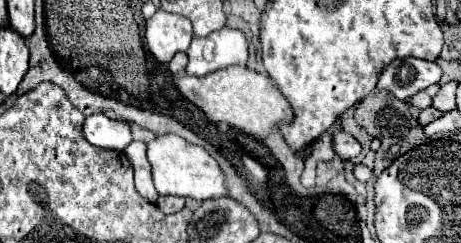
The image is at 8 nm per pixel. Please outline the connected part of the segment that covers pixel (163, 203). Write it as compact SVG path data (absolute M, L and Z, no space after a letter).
M165 195L157 199L157 207L165 213L177 213L185 207L185 197L177 197L177 195Z

